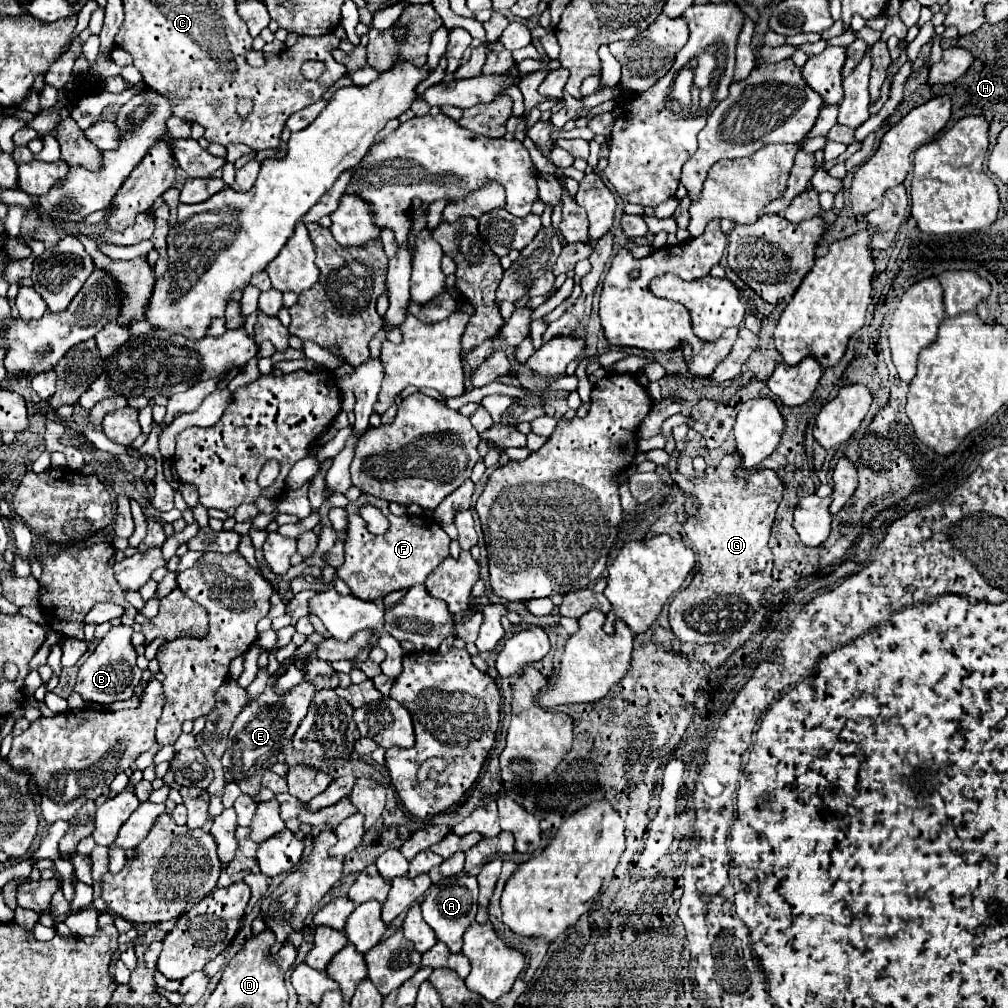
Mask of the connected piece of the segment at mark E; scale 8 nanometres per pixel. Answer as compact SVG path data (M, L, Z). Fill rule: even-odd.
M303 644L297 648L297 652L285 660L279 668L277 674L273 674L263 690L263 694L253 700L233 722L233 728L229 732L229 740L227 740L227 750L223 754L223 770L225 770L225 780L227 782L235 782L239 784L239 788L243 792L247 792L249 796L255 796L257 790L261 788L261 776L277 762L277 754L283 750L285 742L289 742L299 726L299 722L305 718L305 712L309 708L309 700L313 698L313 692L317 688L311 686L313 676L319 674L335 674L335 670L329 666L329 662L317 660L313 656L313 644ZM297 660L305 660L303 662L303 682L297 684L295 688L291 688L287 694L277 694L275 692L275 684L277 684L277 676L281 676L285 672L285 668L289 664L295 664Z

